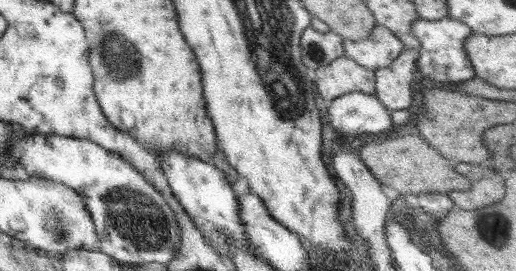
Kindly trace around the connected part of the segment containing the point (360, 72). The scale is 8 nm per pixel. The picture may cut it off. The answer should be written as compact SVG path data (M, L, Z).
M346 56L321 66L314 74L313 87L328 103L354 91L375 94L375 69L367 69Z

